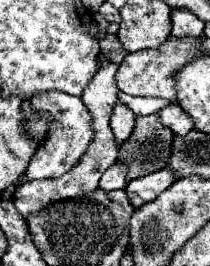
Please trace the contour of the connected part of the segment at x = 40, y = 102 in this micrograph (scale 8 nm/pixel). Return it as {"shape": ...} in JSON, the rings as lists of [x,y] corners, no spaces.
{"shape":[[[40,92],[32,96],[32,108],[38,112],[48,112],[54,118],[54,124],[50,126],[48,138],[44,146],[34,154],[34,158],[28,164],[26,180],[38,180],[38,178],[56,178],[68,172],[86,152],[88,142],[92,140],[92,118],[84,106],[84,102],[78,96],[70,96],[64,92]]]}

